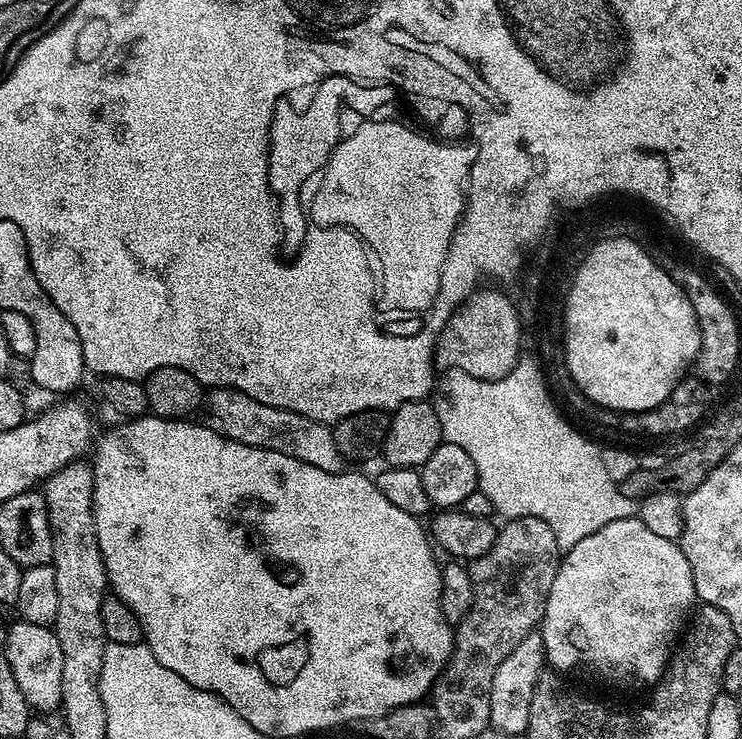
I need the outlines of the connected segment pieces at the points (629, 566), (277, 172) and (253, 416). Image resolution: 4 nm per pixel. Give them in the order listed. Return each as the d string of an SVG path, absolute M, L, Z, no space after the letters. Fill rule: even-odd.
M639 518L610 522L563 553L538 629L544 639L544 659L560 674L589 672L608 684L632 684L641 680L655 685L665 679L674 645L696 603L690 562L686 562L686 554L677 541L646 530Z
M312 80L312 84L292 84L292 88L284 88L276 100L272 100L272 112L268 112L268 156L264 156L264 184L268 188L288 188L288 172L292 176L316 176L320 168L328 168L328 160L336 156L336 144L340 144L340 136L348 136L348 120L336 120L336 88L332 88L332 96L328 96L328 108L320 108L320 80ZM288 140L296 140L296 160L288 160Z
M233 388L211 389L206 398L206 410L207 408L214 417L218 418L217 425L221 433L230 437L232 441L262 450L274 450L290 458L298 458L298 462L318 466L318 470L345 471L344 455L334 443L332 428L327 424L319 424L316 420L285 408L266 406L257 399L250 398L249 395L242 394L241 391Z

